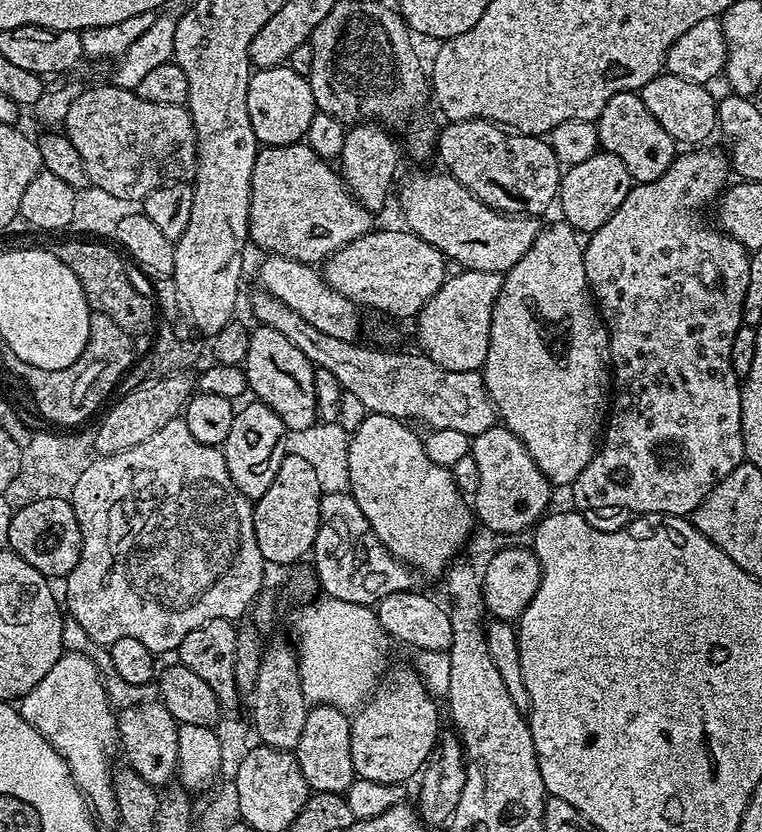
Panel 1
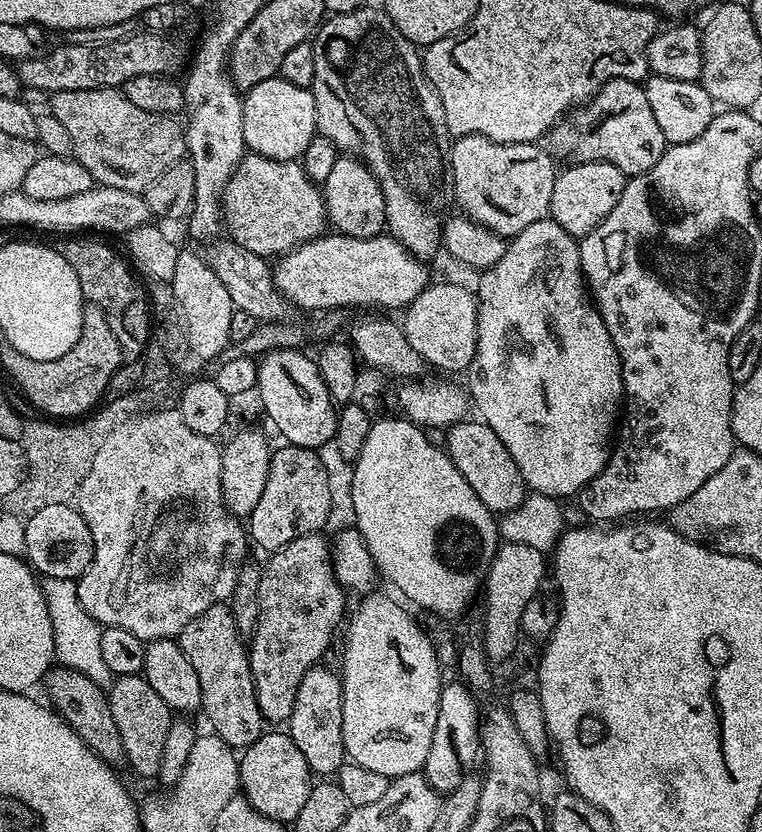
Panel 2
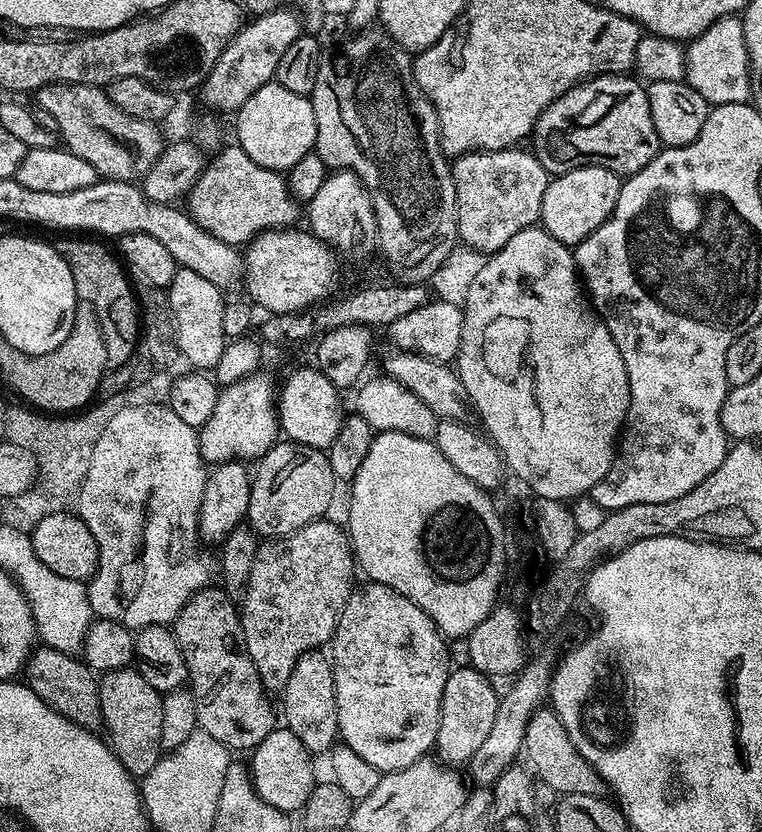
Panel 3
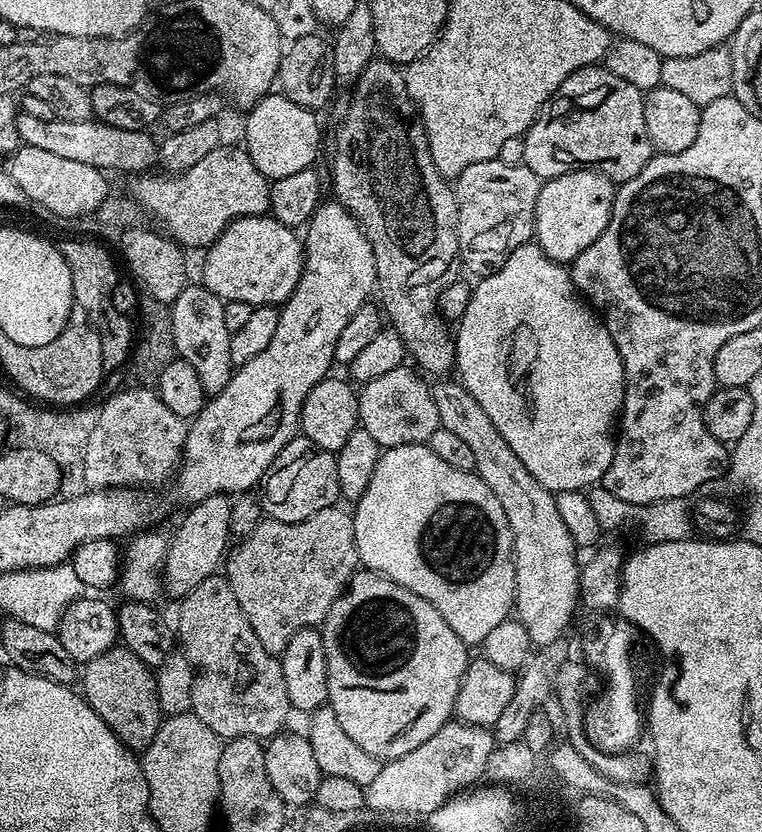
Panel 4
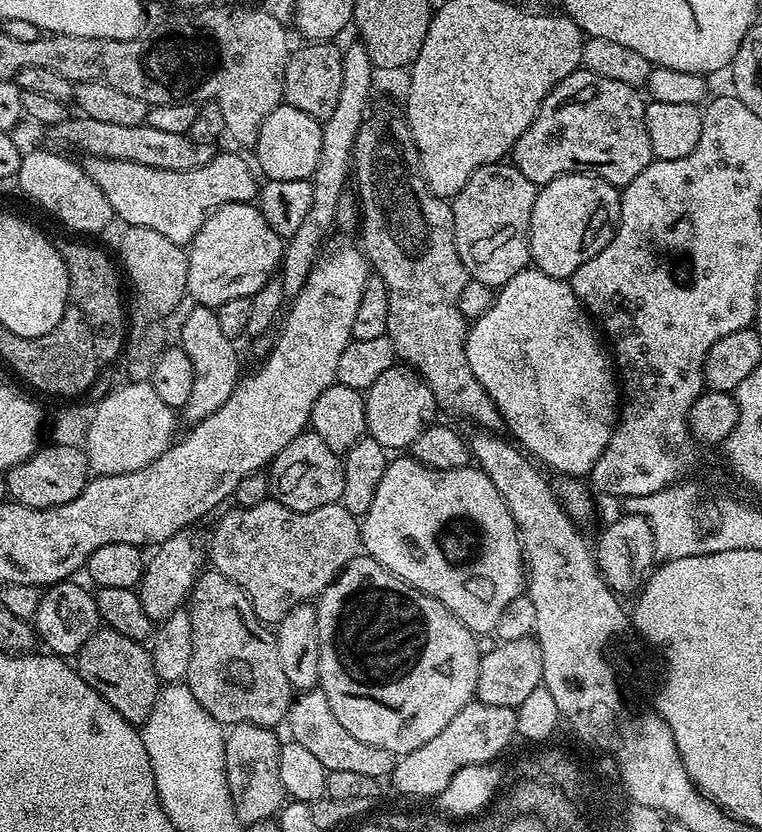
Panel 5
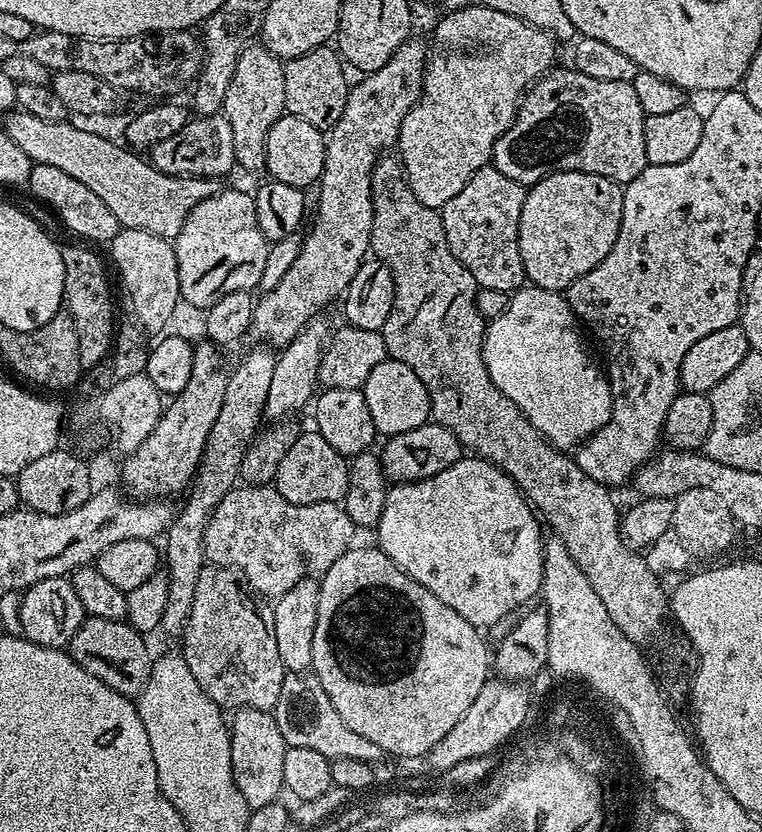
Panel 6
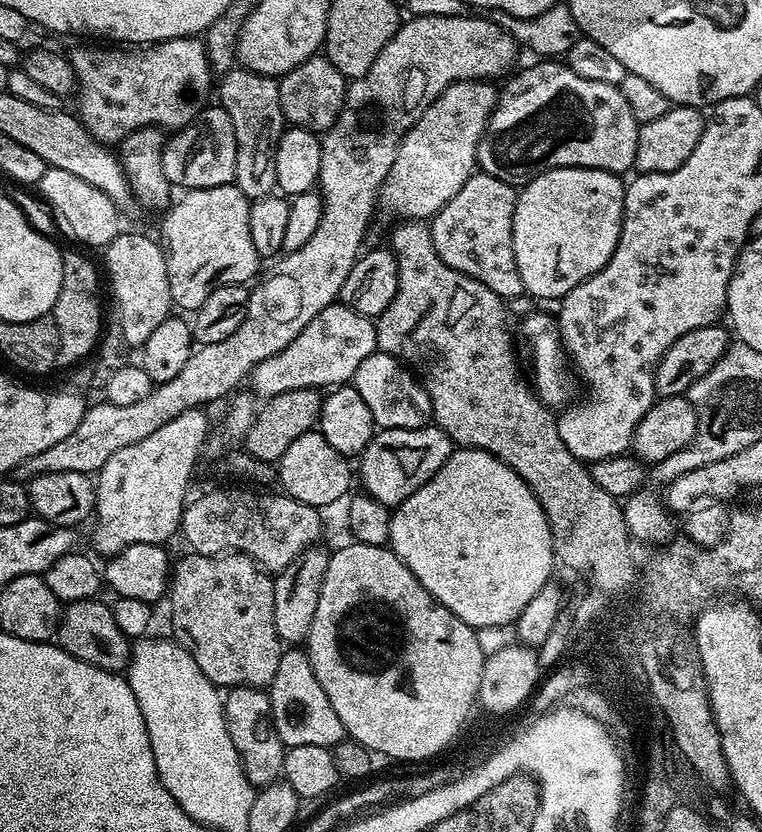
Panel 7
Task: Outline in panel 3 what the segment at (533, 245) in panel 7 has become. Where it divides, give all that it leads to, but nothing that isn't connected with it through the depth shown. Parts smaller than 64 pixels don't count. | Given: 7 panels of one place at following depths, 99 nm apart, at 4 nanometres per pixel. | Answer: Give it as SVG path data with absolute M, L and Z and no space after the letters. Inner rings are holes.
M602 166L575 168L553 175L542 198L539 223L551 236L558 238L558 242L569 246L581 244L612 216L621 183L621 177Z

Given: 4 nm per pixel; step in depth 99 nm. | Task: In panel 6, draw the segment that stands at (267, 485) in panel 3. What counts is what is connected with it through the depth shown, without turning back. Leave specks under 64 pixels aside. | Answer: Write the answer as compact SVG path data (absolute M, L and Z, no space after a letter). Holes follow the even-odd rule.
M315 430L301 431L299 438L286 450L286 455L278 465L278 474L274 486L286 502L295 504L313 504L314 502L343 501L348 489L349 461L322 434Z

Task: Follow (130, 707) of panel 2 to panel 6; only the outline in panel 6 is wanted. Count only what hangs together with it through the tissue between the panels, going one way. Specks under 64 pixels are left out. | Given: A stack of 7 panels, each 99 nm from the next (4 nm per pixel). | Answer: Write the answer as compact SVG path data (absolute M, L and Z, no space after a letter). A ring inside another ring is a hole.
M88 616L82 622L78 634L74 634L74 638L68 643L66 651L90 674L106 682L110 690L118 690L118 694L136 698L150 678L154 659L154 652L148 649L144 640L147 639L123 620Z

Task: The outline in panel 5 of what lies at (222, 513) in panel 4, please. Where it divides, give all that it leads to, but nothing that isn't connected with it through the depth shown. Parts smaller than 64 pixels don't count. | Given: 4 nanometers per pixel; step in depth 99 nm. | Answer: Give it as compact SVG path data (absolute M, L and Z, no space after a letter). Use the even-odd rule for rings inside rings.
M189 531L187 534L171 536L162 543L155 545L153 556L147 557L144 573L138 585L142 610L153 620L159 622L170 618L179 608L189 603L192 588L196 579L206 568L206 540L198 533Z

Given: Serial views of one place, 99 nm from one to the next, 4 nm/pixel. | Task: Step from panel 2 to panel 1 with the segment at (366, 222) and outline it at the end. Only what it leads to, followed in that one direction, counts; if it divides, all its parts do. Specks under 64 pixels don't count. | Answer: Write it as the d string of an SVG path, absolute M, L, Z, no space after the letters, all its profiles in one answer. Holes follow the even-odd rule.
M360 122L348 128L346 142L342 142L338 171L344 177L344 185L353 198L367 212L379 214L383 210L384 203L388 200L388 191L391 188L393 191L394 181L397 179L396 167L400 164L400 152L402 154L401 145L394 139L393 133L385 130L379 123Z

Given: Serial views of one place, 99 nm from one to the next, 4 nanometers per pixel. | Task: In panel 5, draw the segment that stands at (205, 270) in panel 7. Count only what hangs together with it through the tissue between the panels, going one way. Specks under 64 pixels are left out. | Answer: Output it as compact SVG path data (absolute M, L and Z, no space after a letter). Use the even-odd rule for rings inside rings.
M234 202L215 208L187 245L188 291L197 305L213 310L239 296L252 297L281 267L285 241L262 218L255 203Z

